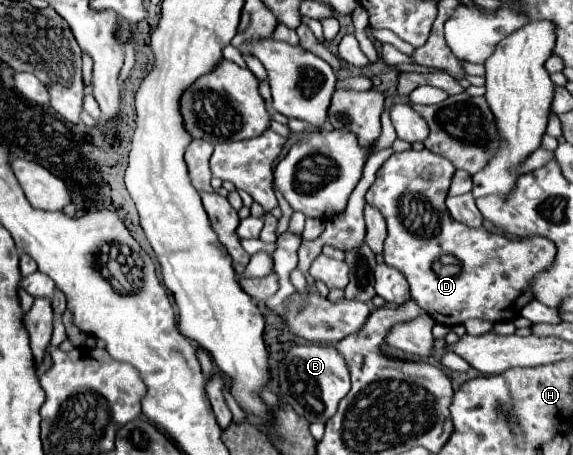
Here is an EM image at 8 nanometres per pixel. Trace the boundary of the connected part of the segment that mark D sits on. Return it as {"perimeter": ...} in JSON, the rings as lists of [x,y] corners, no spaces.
{"perimeter":[[[406,150],[392,154],[378,170],[376,182],[366,192],[366,202],[376,206],[388,224],[388,236],[384,240],[384,262],[400,270],[408,284],[414,302],[420,304],[438,324],[456,326],[464,324],[470,318],[504,322],[514,320],[524,304],[532,300],[528,282],[552,264],[554,246],[546,238],[524,238],[520,242],[510,242],[504,236],[490,234],[484,228],[466,228],[464,224],[452,222],[448,208],[444,206],[450,180],[456,168],[444,156],[438,156],[430,150]]]}

